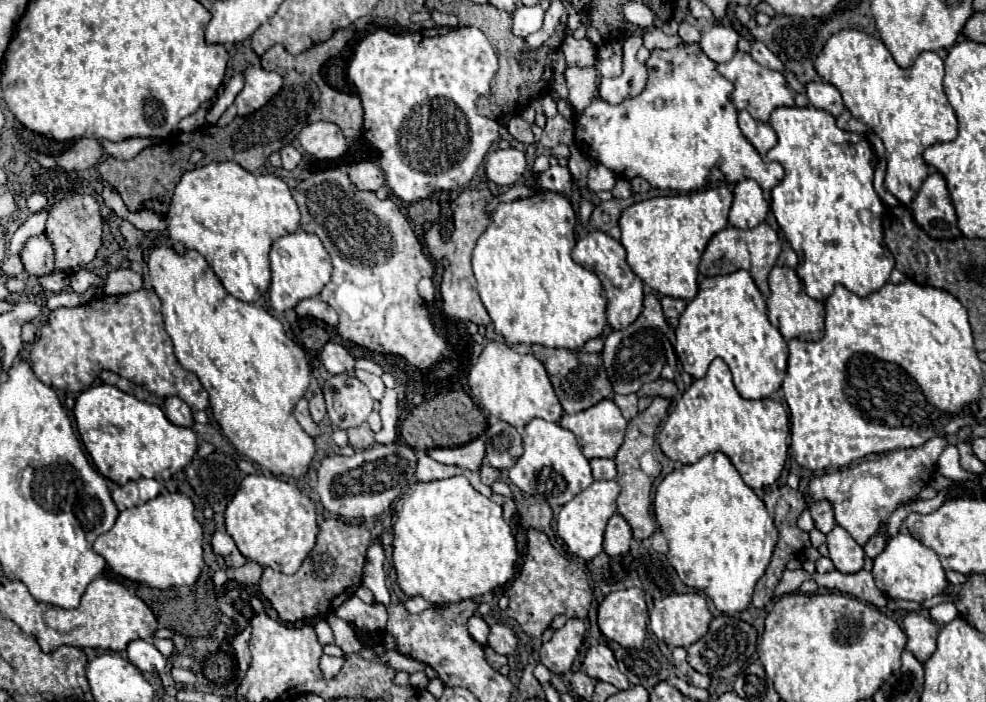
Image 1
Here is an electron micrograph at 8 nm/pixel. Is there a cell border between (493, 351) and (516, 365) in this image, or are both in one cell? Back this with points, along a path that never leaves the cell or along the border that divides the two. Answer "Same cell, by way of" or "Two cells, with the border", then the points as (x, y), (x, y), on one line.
Same cell, by way of (504, 358)

